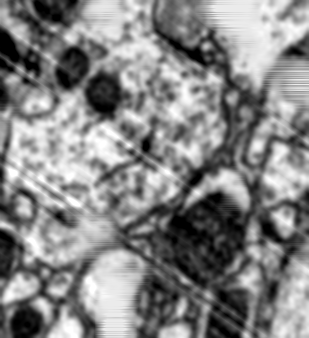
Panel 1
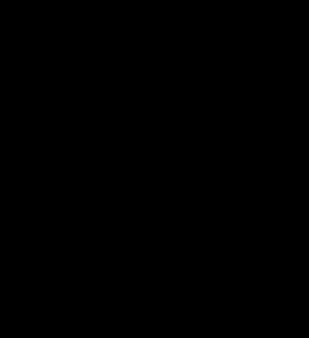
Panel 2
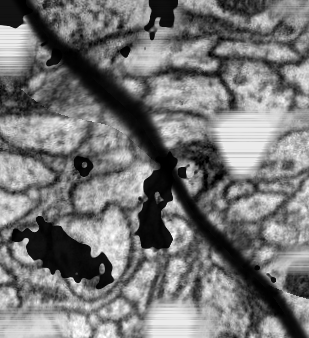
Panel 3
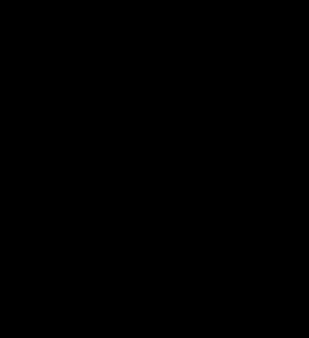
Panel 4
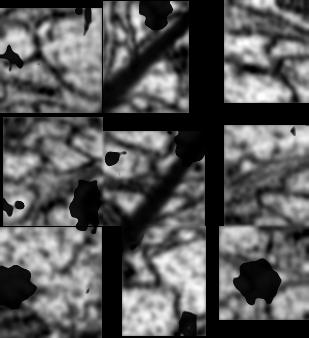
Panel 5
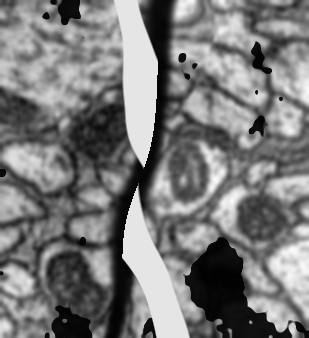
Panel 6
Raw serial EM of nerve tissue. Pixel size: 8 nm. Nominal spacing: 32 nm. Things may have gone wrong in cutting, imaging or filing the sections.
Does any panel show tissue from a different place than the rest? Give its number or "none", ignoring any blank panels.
1

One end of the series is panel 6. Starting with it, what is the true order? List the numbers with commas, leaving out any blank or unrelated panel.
6, 3, 5

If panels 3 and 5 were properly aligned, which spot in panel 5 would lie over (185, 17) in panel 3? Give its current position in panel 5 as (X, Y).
(246, 12)

